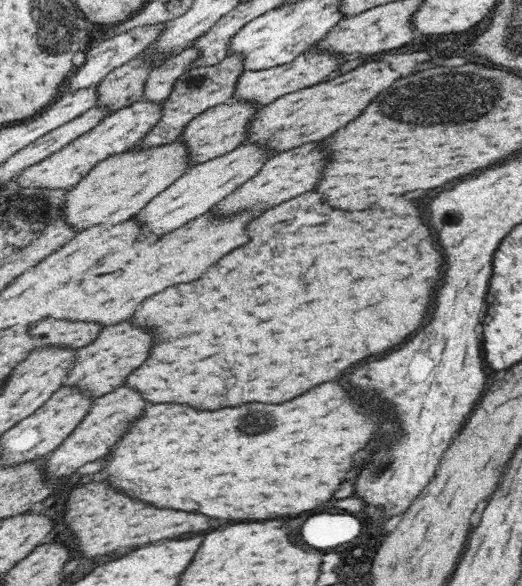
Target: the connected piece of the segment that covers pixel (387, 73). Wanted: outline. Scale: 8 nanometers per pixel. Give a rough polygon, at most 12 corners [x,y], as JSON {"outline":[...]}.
{"outline":[[373,60],[281,96],[244,143],[282,153],[323,140],[400,78]]}

